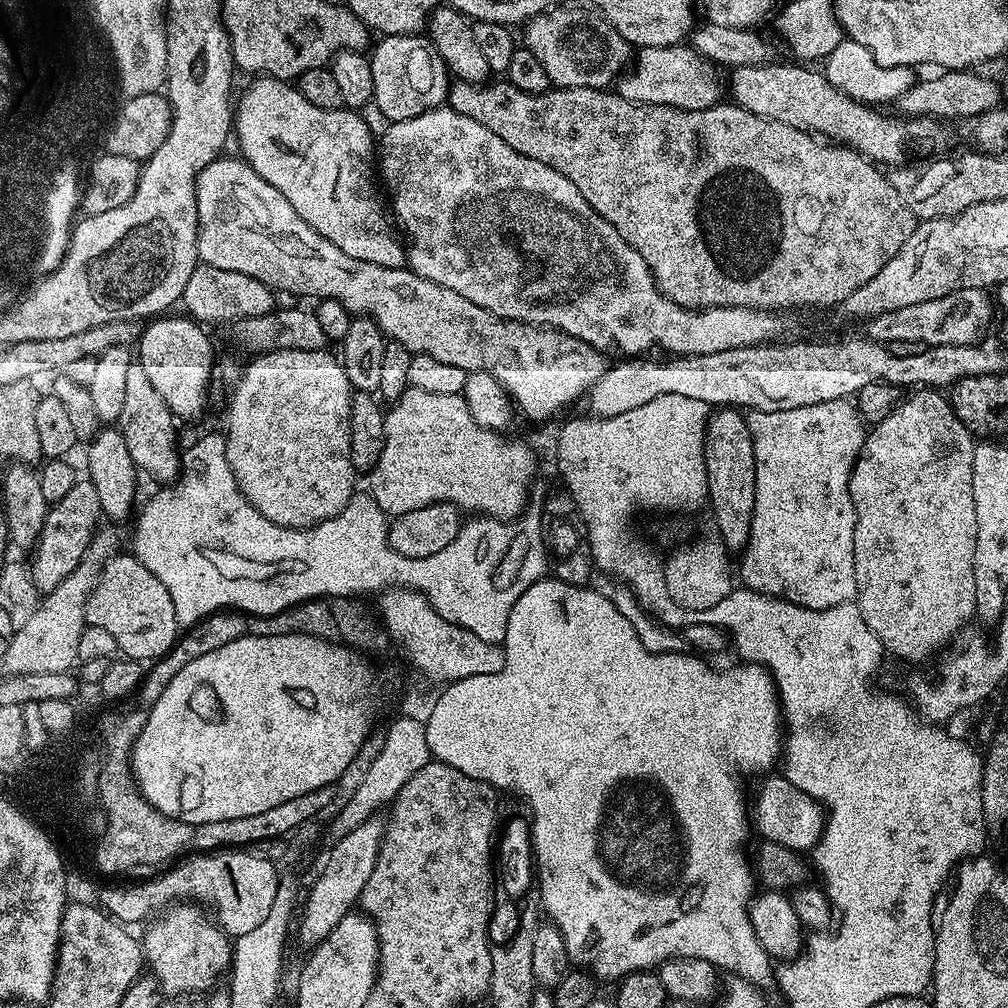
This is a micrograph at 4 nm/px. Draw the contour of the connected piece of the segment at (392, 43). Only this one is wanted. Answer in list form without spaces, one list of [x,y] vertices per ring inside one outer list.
[[[427,35],[386,36],[379,42],[370,52],[374,74],[372,98],[388,121],[418,118],[418,114],[426,114],[447,101],[450,73]]]

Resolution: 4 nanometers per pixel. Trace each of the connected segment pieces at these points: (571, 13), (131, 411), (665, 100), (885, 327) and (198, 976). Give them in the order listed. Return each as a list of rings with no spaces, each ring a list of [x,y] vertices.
[[[557,6],[527,21],[523,47],[529,48],[534,58],[542,62],[542,70],[546,70],[555,87],[604,90],[612,79],[613,83],[625,71],[630,60],[629,44],[603,19],[592,16],[587,16],[580,8]]]
[[[133,362],[126,370],[126,399],[122,405],[122,414],[118,427],[122,438],[126,438],[126,447],[130,449],[130,458],[134,458],[137,469],[153,476],[159,483],[168,486],[181,475],[182,456],[176,448],[176,424],[171,410],[166,406],[166,398],[158,394],[158,389],[150,382],[146,370],[139,362]]]
[[[683,43],[641,48],[635,53],[627,71],[619,77],[618,94],[635,104],[670,106],[678,110],[706,110],[722,100],[722,80],[720,84],[716,72],[717,69],[703,56]]]
[[[983,288],[954,290],[942,298],[930,298],[930,302],[918,302],[914,306],[902,306],[902,310],[890,310],[867,321],[867,339],[885,346],[894,342],[919,342],[921,346],[946,346],[947,344],[975,345],[980,331],[994,320],[994,300]]]
[[[177,902],[163,909],[148,926],[142,935],[144,959],[147,971],[158,978],[161,993],[172,998],[207,993],[217,987],[216,979],[231,969],[233,941],[201,905]]]

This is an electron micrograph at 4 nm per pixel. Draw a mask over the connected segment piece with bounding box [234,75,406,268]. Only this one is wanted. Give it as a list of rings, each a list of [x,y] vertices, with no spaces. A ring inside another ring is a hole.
[[[261,75],[248,89],[245,90],[234,104],[234,140],[240,143],[239,155],[245,164],[251,166],[258,175],[266,178],[266,182],[270,182],[270,186],[274,186],[274,190],[279,190],[286,202],[290,202],[290,206],[294,206],[294,210],[306,221],[314,230],[318,230],[318,234],[322,234],[322,238],[326,238],[330,242],[334,242],[334,246],[338,246],[338,250],[350,254],[350,258],[358,258],[362,262],[374,262],[374,266],[382,266],[383,268],[403,268],[406,264],[406,244],[398,235],[397,229],[394,227],[393,221],[390,219],[389,213],[386,211],[386,204],[380,201],[380,196],[376,193],[376,184],[372,181],[372,172],[374,176],[374,137],[372,131],[366,126],[363,115],[359,111],[343,108],[319,108],[314,106],[314,102],[306,102],[306,98],[300,92],[299,87],[293,86],[291,83],[278,80],[275,76]]]

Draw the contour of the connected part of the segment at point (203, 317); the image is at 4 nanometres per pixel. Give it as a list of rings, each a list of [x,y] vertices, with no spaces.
[[[197,263],[194,274],[190,274],[190,282],[186,282],[182,305],[185,308],[183,311],[201,325],[228,326],[237,320],[273,311],[272,296],[273,289],[258,282],[258,278],[250,278],[250,274],[238,274],[238,270],[218,270],[218,266]]]

